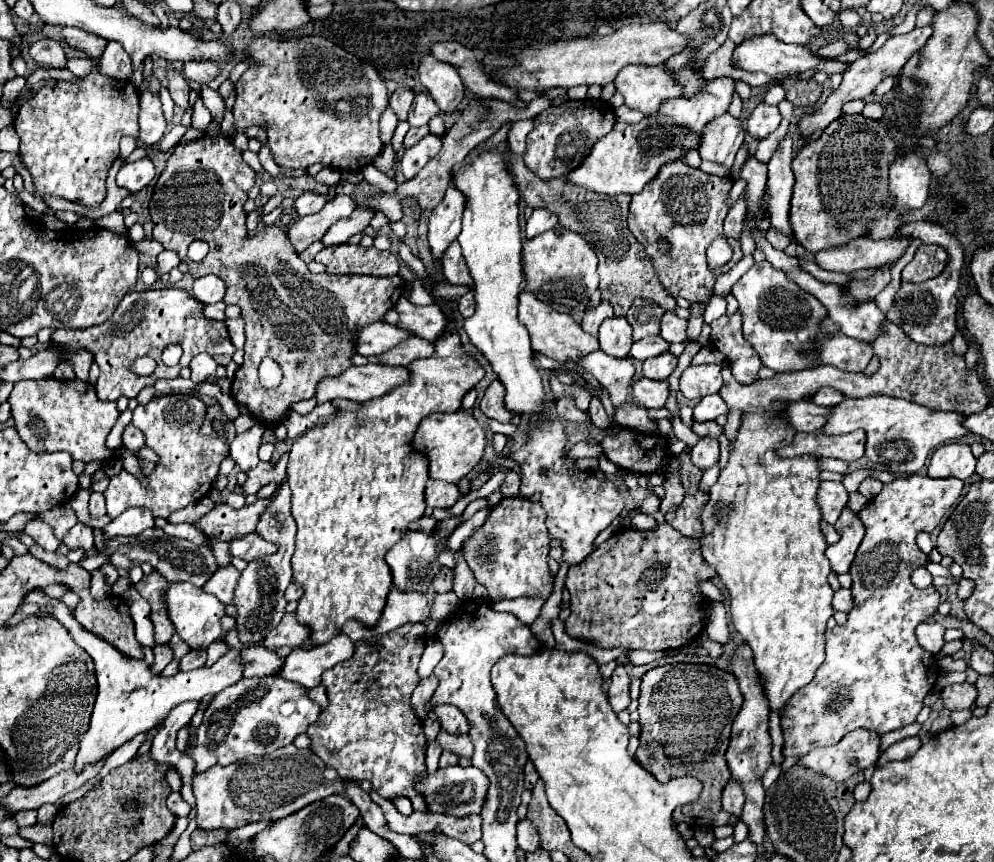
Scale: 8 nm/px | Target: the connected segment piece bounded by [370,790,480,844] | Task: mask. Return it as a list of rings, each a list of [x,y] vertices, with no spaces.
[[[374,790],[370,794],[370,798],[374,802],[382,802],[384,816],[388,820],[390,830],[394,830],[394,832],[414,836],[416,832],[422,832],[422,830],[438,830],[438,832],[442,832],[446,836],[452,836],[452,838],[456,838],[464,844],[474,844],[474,842],[480,840],[480,816],[478,814],[456,818],[456,816],[450,816],[450,814],[414,812],[412,816],[406,818],[392,806],[390,800],[380,798]]]

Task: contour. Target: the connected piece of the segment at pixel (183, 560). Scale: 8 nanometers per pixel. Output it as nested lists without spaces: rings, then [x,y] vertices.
[[[148,528],[144,534],[140,536],[132,536],[132,538],[116,538],[110,542],[104,542],[104,536],[100,530],[94,532],[96,538],[96,548],[100,552],[106,552],[110,556],[110,564],[112,566],[120,566],[120,568],[130,568],[134,564],[142,564],[142,562],[150,562],[154,568],[160,570],[160,574],[164,574],[164,578],[168,582],[190,582],[198,588],[202,588],[208,578],[216,572],[218,564],[216,558],[212,554],[212,550],[208,546],[196,546],[188,540],[182,538],[172,538],[166,536],[160,528]]]

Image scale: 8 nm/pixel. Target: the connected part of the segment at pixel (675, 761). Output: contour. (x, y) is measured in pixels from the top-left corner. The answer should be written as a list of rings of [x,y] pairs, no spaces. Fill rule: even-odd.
[[[666,664],[666,666],[658,666],[648,670],[642,676],[642,684],[640,684],[640,700],[638,700],[638,712],[640,712],[640,746],[634,754],[636,762],[642,764],[648,772],[654,774],[654,778],[658,782],[670,782],[672,778],[680,778],[680,776],[694,776],[702,782],[702,792],[698,796],[696,802],[684,806],[684,808],[676,808],[672,814],[674,824],[688,824],[690,828],[696,826],[736,826],[738,818],[732,818],[732,814],[728,814],[722,804],[720,804],[720,796],[722,790],[730,778],[730,770],[726,766],[726,748],[730,742],[730,728],[732,722],[736,718],[736,714],[742,708],[742,692],[738,688],[738,682],[732,674],[714,668],[714,666],[706,666],[706,664]]]

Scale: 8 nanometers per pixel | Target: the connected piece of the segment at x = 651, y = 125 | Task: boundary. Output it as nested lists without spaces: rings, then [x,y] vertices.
[[[656,112],[652,116],[644,116],[638,124],[626,124],[616,122],[610,134],[600,138],[590,156],[584,160],[584,164],[568,174],[568,180],[576,186],[584,186],[588,190],[600,192],[600,194],[638,194],[644,190],[644,186],[656,178],[660,172],[660,166],[676,160],[684,160],[688,150],[696,150],[700,146],[700,134],[702,132],[690,132],[688,128],[676,126],[672,118]]]

